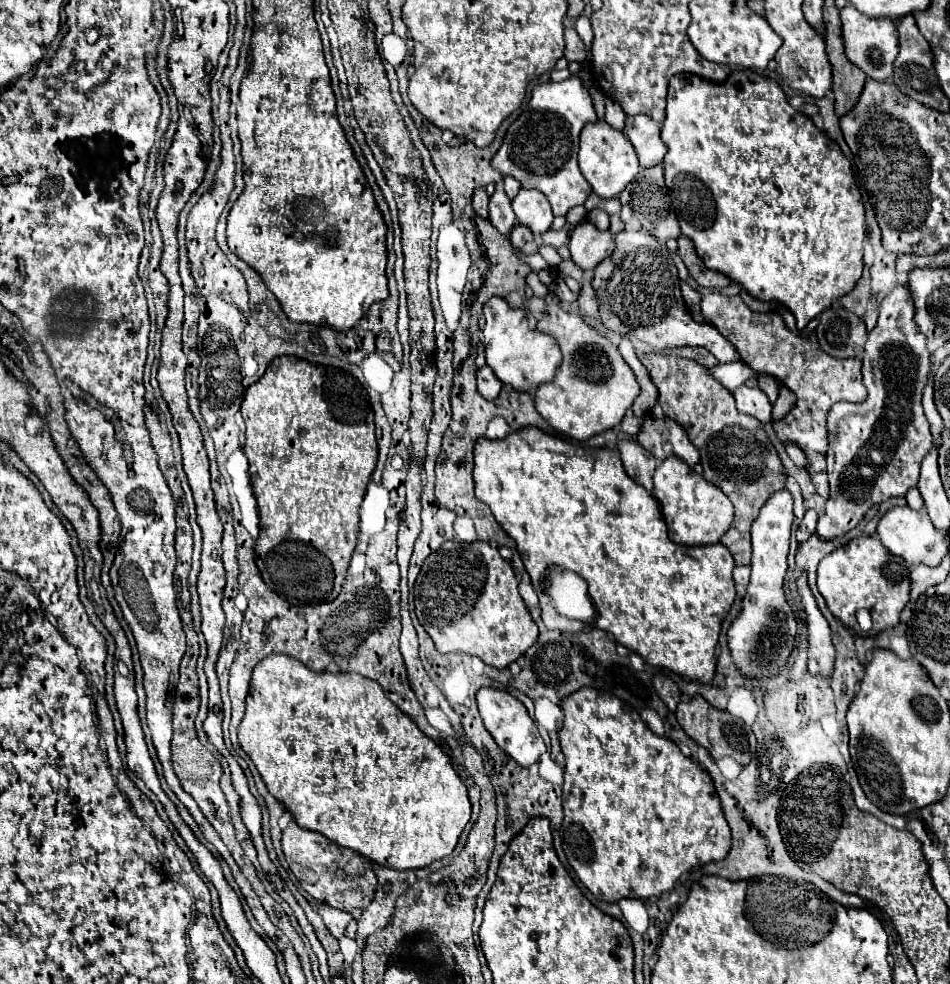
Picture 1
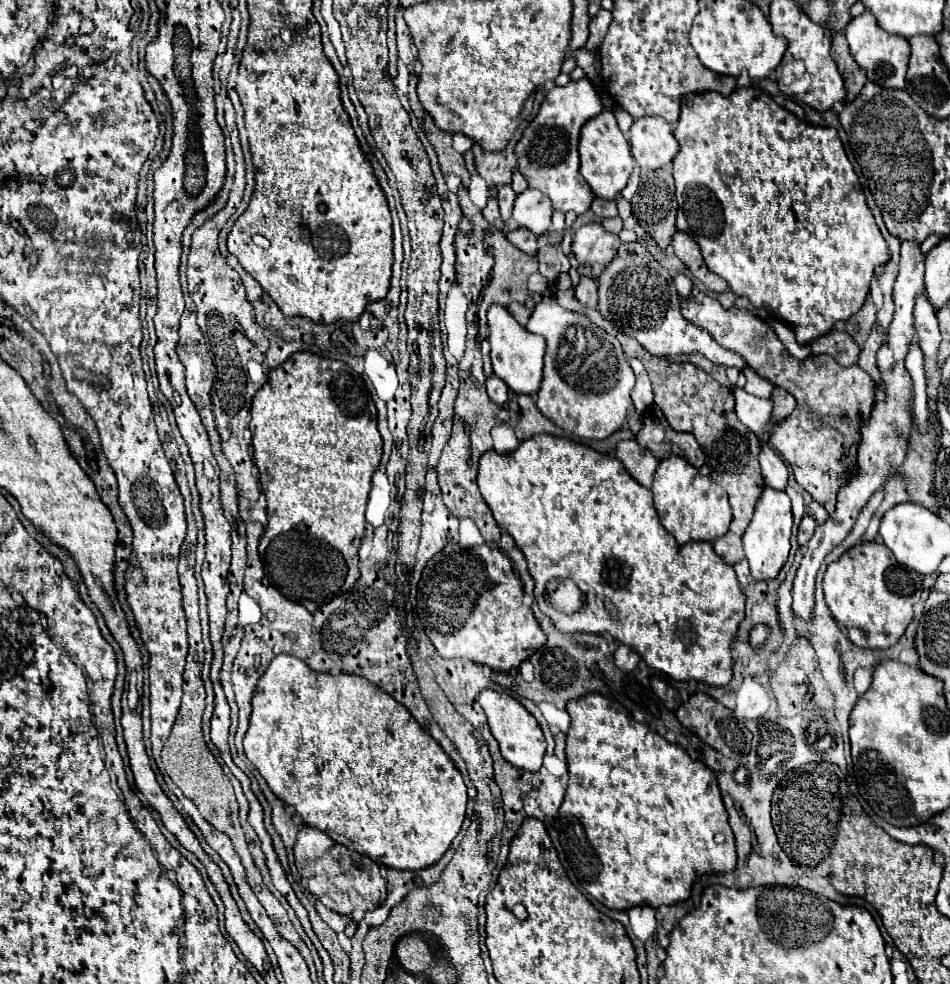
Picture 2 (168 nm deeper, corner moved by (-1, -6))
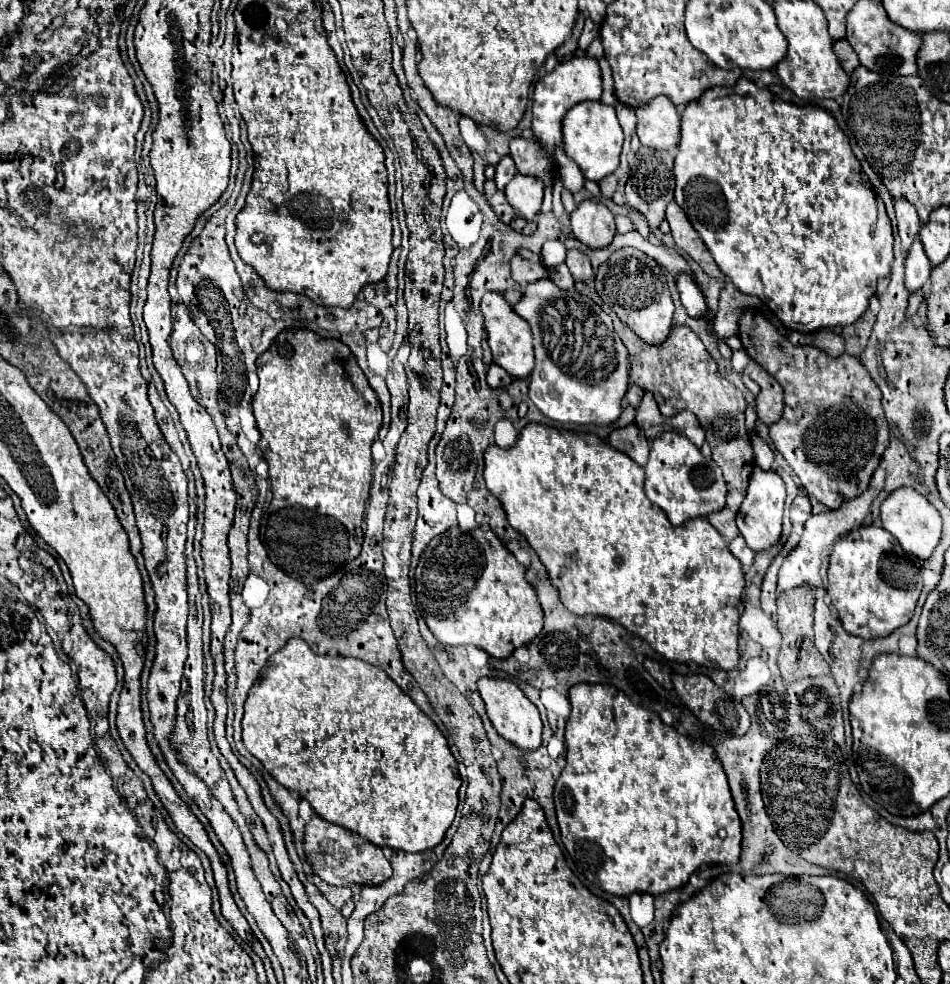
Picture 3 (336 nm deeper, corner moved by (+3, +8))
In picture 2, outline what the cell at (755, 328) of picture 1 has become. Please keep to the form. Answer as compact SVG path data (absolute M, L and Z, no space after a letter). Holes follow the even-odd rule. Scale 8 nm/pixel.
M692 286L688 298L678 298L680 310L688 322L708 330L718 344L740 354L758 376L788 390L796 398L794 412L784 422L776 424L770 444L792 466L796 482L832 514L836 508L836 494L848 482L850 468L856 464L854 456L860 444L860 426L868 422L876 400L874 380L858 364L844 368L828 354L820 356L820 364L804 364L792 358L766 322L748 310L724 310L718 300L700 292L696 286Z

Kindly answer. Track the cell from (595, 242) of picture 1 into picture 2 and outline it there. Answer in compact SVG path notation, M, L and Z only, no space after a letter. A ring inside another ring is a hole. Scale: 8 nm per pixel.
M590 222L576 230L572 250L580 264L602 264L606 266L620 248L620 238L602 228L602 224Z

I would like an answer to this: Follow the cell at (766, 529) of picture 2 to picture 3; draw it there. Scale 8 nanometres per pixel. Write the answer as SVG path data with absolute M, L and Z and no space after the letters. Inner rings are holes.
M754 468L752 476L750 476L750 486L748 486L748 494L738 510L736 516L736 524L740 534L744 536L748 548L752 552L762 552L772 548L774 544L778 544L780 534L782 534L782 510L784 510L784 498L786 498L786 490L784 490L784 482L776 472L766 472L762 468Z

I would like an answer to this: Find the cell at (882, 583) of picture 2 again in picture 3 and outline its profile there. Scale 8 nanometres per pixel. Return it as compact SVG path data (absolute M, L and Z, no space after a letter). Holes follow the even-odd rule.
M860 526L846 534L830 556L828 596L838 610L846 632L864 640L888 636L904 626L920 596L920 564L906 554L896 538L878 526Z

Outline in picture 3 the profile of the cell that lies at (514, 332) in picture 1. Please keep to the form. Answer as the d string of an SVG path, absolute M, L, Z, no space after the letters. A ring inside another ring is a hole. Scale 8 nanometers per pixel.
M488 292L482 298L482 314L488 334L488 346L492 350L494 362L500 364L512 378L528 378L532 366L534 366L534 354L532 354L532 330L528 328L528 322L524 322L514 308L504 300L498 292Z

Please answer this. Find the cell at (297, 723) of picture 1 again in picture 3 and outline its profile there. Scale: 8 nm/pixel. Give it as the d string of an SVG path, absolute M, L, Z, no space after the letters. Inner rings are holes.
M290 638L284 648L280 648L268 658L264 670L260 672L254 686L250 688L250 694L244 706L244 718L242 718L242 740L248 752L254 754L264 764L270 776L276 782L280 782L284 788L294 790L300 794L300 798L308 800L320 818L360 834L364 840L372 842L374 846L394 848L394 850L404 850L404 852L424 852L442 842L444 832L450 828L454 820L456 806L458 806L460 774L456 768L456 758L452 756L444 734L424 712L418 710L412 698L400 686L396 686L396 682L392 682L392 678L390 680L386 678L384 670L370 666L364 660L346 658L346 656L334 656L334 658L320 656L320 654L314 654L302 638Z

